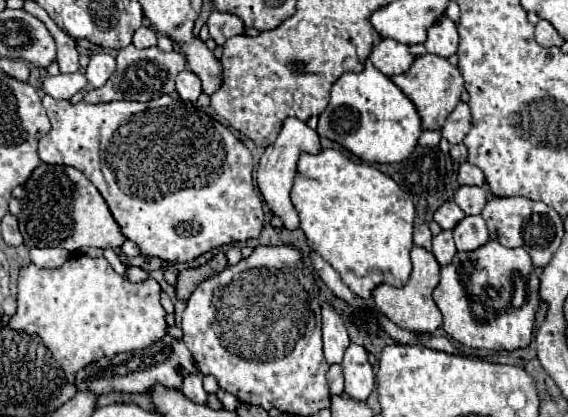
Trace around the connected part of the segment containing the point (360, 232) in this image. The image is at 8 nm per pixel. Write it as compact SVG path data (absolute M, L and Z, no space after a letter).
M322 150L318 154L302 154L298 160L298 174L290 192L294 210L300 216L300 228L314 252L318 252L342 278L342 282L360 298L370 300L372 292L380 284L404 286L410 278L410 250L412 226L416 208L410 196L386 174L370 164L356 164L338 150Z

